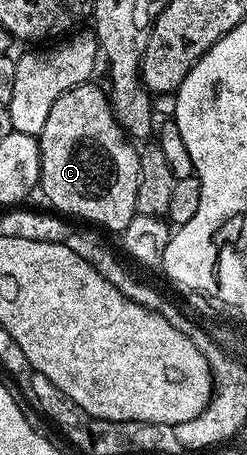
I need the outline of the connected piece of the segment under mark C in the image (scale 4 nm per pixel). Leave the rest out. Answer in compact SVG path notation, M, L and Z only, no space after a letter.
M85 83L70 87L68 91L59 95L50 107L50 113L46 116L46 123L38 134L40 142L40 183L38 186L39 192L44 192L44 197L57 209L60 213L69 213L72 217L81 217L84 221L93 221L96 225L101 225L104 229L109 229L110 232L116 235L123 234L124 229L130 223L130 219L136 217L136 200L138 199L138 179L140 178L140 149L135 145L133 138L125 133L124 128L118 123L118 119L112 110L112 102L109 101L107 92L103 88L100 89L93 83Z

